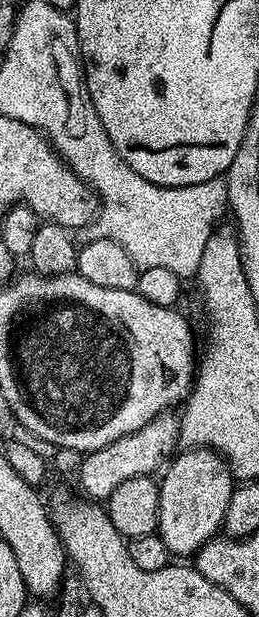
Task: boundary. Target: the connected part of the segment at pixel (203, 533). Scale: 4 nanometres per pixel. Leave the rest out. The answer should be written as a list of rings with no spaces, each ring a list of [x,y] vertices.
[[[188,448],[180,453],[167,463],[164,479],[161,477],[158,482],[160,495],[156,533],[162,544],[166,544],[169,555],[192,556],[221,533],[234,479],[228,463],[214,450]]]

